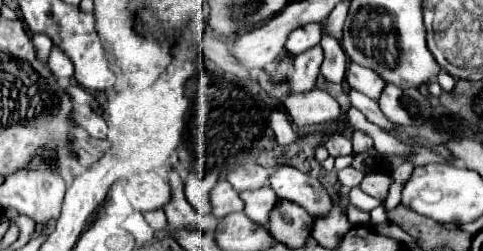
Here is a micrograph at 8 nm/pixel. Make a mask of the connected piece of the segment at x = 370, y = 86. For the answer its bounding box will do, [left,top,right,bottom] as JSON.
[347,63,385,101]

